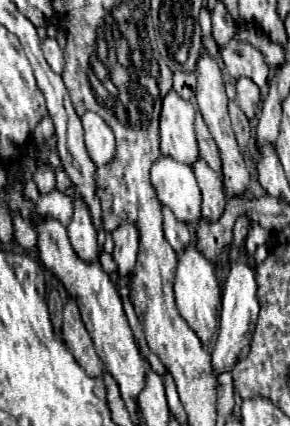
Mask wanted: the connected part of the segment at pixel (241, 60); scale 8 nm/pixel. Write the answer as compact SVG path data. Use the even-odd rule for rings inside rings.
M234 38L222 48L222 60L226 64L228 74L238 80L242 76L252 78L260 86L260 94L268 94L268 64L264 54L248 42L236 42Z

